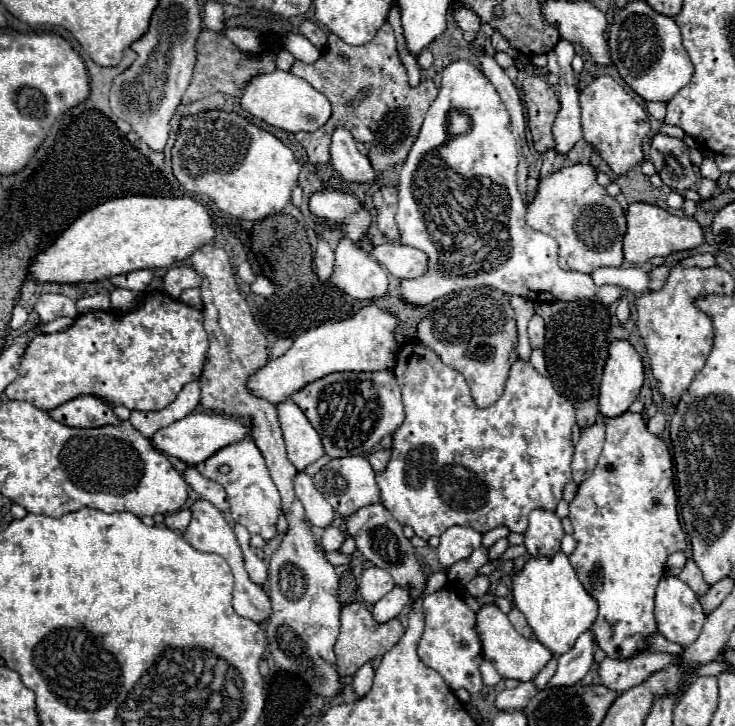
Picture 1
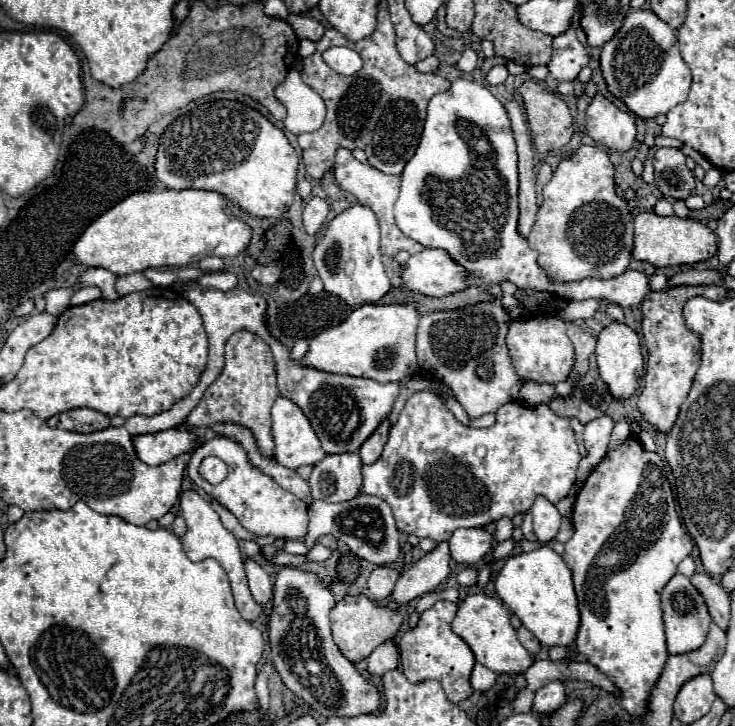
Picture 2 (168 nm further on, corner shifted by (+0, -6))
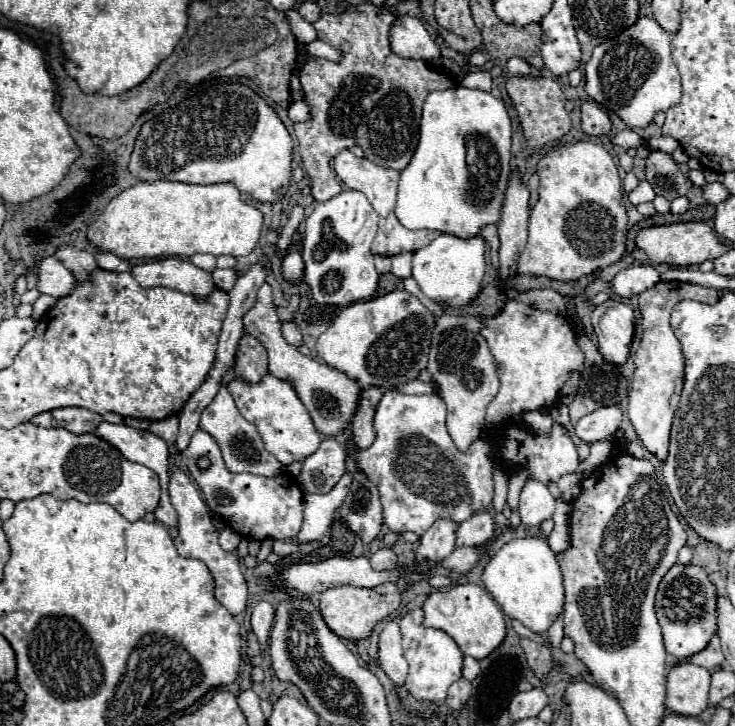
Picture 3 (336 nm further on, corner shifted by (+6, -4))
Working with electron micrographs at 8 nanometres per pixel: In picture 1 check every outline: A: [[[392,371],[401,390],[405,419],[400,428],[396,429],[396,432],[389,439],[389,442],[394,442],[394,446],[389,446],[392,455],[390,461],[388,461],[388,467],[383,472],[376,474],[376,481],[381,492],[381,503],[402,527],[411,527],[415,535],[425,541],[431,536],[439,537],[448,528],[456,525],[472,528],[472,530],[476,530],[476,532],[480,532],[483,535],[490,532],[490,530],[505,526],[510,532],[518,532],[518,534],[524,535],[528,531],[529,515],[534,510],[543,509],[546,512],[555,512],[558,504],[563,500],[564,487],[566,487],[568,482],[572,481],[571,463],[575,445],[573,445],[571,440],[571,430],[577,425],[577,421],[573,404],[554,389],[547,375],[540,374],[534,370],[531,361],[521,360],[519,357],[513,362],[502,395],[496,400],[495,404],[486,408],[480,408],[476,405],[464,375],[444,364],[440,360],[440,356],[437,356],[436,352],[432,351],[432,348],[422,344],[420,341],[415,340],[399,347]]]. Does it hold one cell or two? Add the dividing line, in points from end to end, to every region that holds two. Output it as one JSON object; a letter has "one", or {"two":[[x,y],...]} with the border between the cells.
{"A":"one"}

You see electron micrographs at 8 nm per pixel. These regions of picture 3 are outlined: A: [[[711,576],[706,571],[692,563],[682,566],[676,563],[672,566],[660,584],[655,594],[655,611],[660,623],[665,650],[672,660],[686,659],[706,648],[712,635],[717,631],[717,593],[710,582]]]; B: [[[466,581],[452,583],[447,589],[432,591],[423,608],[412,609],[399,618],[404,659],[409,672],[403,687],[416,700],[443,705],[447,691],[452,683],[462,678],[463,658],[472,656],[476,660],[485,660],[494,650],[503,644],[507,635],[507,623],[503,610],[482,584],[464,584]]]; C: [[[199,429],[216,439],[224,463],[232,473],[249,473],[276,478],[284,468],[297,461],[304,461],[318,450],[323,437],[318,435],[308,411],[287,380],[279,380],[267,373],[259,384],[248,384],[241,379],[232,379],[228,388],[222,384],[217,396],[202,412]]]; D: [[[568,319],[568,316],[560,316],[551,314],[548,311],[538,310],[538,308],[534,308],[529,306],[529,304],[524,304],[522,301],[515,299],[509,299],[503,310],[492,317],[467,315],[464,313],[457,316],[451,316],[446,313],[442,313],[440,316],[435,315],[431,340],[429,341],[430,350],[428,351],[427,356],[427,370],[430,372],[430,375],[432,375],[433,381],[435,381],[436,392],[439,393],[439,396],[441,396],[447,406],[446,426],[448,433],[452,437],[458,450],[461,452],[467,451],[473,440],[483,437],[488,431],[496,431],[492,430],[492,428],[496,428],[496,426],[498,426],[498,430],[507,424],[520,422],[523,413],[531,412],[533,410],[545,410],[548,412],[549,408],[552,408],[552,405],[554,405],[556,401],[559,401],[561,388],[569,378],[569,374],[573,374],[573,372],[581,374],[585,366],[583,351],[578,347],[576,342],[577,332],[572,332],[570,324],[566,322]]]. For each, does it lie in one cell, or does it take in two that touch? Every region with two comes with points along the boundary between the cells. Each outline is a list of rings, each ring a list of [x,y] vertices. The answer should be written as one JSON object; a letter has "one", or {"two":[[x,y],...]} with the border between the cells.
{"A":"one","B":{"two":[[423,608],[423,622],[430,627],[442,629],[465,655]]},"C":{"two":[[228,388],[235,406],[257,430],[263,446],[284,467]]},"D":{"two":[[483,317],[480,332],[493,355],[500,382],[497,393],[484,412],[488,430]]}}

